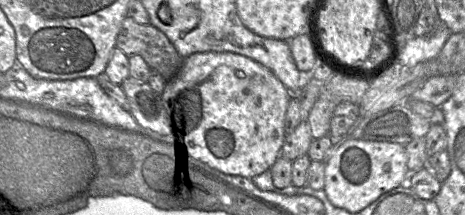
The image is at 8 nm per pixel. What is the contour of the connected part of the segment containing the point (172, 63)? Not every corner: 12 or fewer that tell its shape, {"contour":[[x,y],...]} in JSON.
{"contour":[[129,16],[116,47],[166,81],[184,62],[163,32]]}

